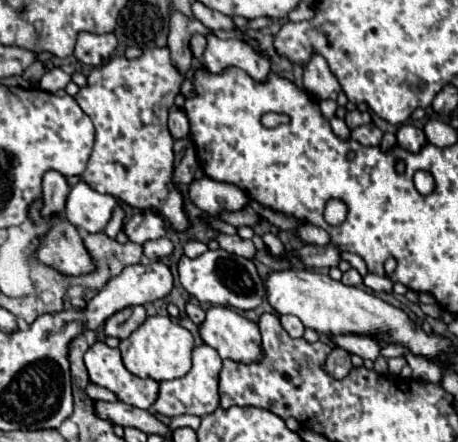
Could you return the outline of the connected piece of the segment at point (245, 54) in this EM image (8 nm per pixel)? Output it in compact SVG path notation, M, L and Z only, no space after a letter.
M213 33L205 35L207 49L203 53L203 65L211 73L219 73L225 67L239 67L257 81L269 75L269 59L257 51L247 39L219 39Z

